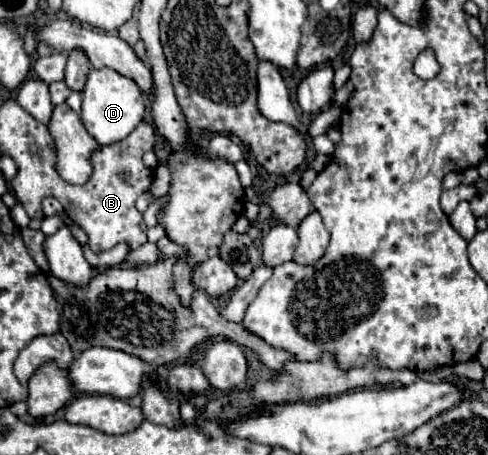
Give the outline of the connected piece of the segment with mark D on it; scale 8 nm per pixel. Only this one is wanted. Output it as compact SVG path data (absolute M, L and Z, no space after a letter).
M92 69L82 91L82 121L98 145L114 145L128 137L144 119L144 99L138 85L114 69Z

